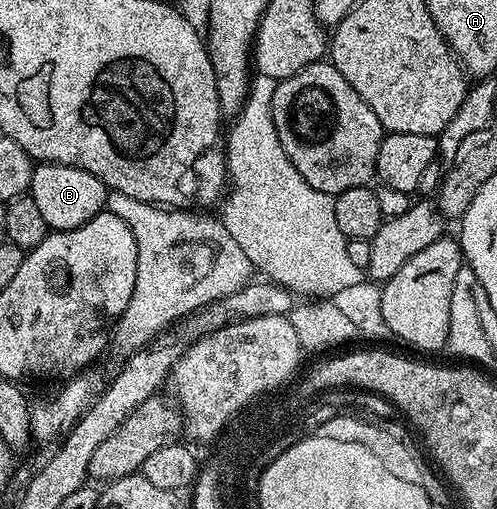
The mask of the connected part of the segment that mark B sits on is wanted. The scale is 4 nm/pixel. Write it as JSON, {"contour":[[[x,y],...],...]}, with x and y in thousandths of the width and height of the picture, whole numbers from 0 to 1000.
{"contour":[[[117,318],[68,324],[54,381],[66,389],[80,422],[93,432],[97,450],[107,456],[159,448],[215,405],[215,367],[197,350],[183,346],[183,338]]]}

